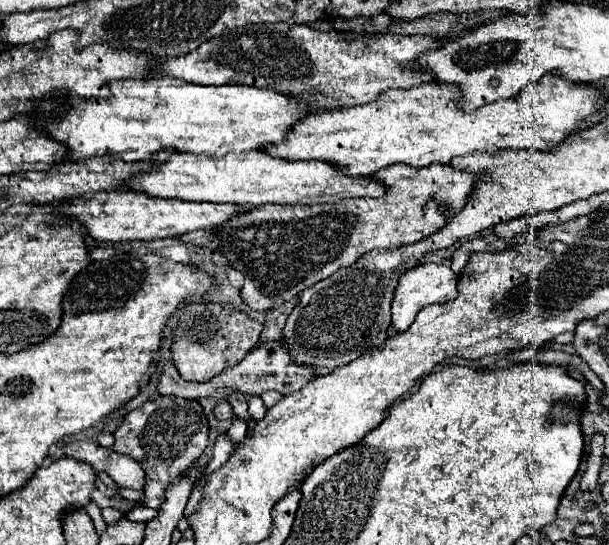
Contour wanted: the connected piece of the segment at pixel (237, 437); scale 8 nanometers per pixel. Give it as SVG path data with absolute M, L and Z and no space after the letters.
M236 418L236 420L232 422L232 426L228 428L226 436L228 436L228 440L232 442L232 446L234 446L234 448L238 448L238 446L244 442L244 438L246 438L246 422Z

